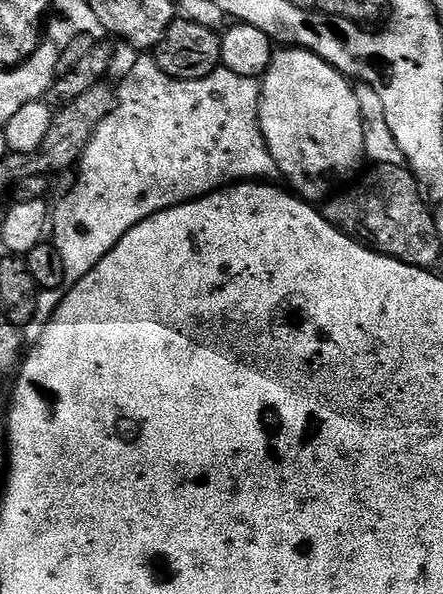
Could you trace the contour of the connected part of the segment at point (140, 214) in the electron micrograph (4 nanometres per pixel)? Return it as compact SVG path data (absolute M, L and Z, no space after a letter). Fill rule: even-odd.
M139 56L139 59L131 66L131 71L127 74L127 79L120 86L117 86L115 95L115 107L101 120L97 128L94 139L87 145L83 152L82 158L77 163L79 175L75 178L75 183L71 186L71 191L60 200L56 206L53 206L53 230L55 226L55 235L53 241L57 252L61 252L61 260L65 263L65 276L67 282L74 284L80 282L97 264L101 264L103 257L124 236L129 233L137 224L141 224L145 219L151 218L154 214L159 214L163 210L168 210L174 206L179 206L182 202L191 202L194 198L204 198L205 195L211 194L214 190L222 190L223 187L232 185L237 182L248 180L271 180L276 177L277 167L275 158L271 154L271 149L267 146L265 136L259 127L259 88L261 82L259 78L246 78L237 76L233 72L222 68L214 70L209 77L192 82L182 82L176 78L171 78L155 62L154 57Z

